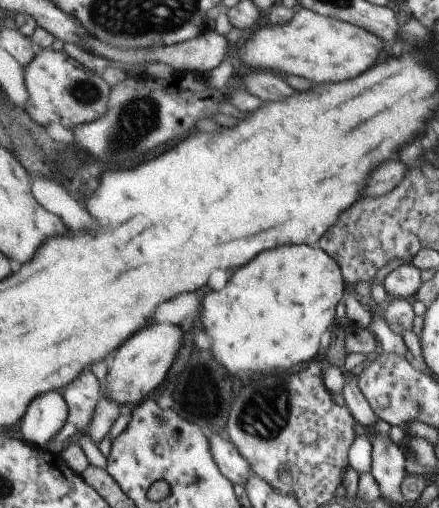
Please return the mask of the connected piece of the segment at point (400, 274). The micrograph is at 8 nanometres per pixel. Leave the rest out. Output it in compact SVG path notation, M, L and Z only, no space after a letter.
M412 263L400 265L398 269L390 271L383 283L386 292L394 298L409 300L413 300L421 285L421 272Z

